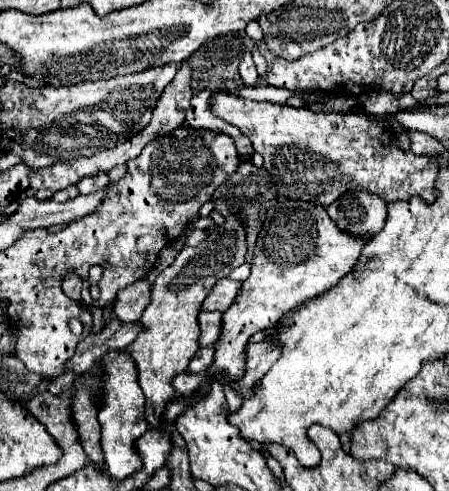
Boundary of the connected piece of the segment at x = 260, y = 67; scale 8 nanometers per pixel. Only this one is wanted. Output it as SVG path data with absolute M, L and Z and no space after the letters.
M253 51L252 54L252 58L255 63L259 77L262 78L259 82L266 84L264 78L266 77L266 73L268 72L269 65L265 58L258 51Z

